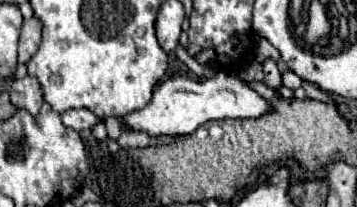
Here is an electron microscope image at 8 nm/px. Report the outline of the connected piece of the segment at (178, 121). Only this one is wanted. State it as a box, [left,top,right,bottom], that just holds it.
[119,72,273,136]

